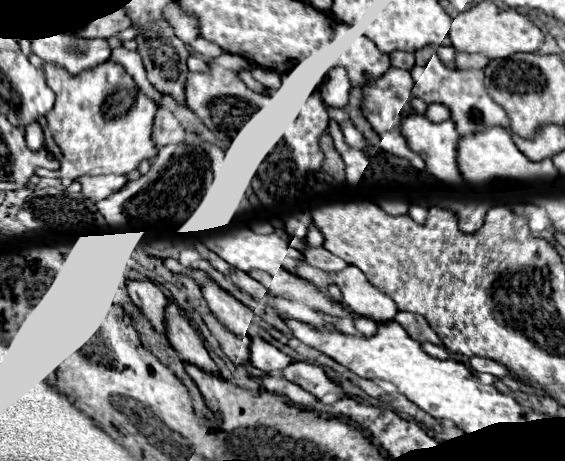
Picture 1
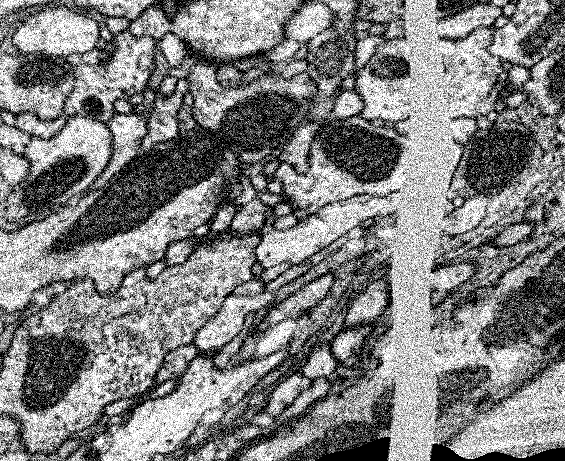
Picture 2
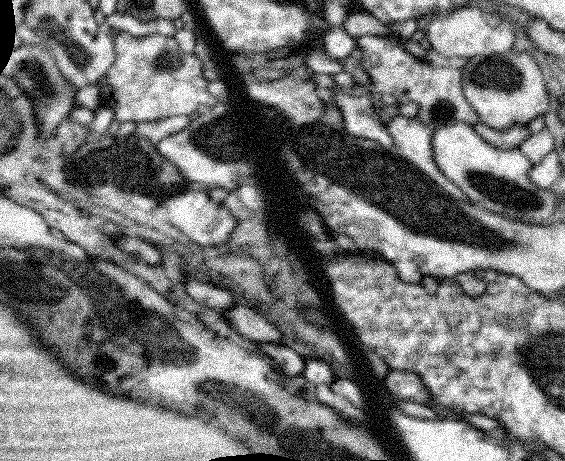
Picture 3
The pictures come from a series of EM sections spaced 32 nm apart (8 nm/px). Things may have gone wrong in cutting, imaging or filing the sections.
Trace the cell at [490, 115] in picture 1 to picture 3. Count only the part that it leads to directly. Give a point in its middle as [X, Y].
[440, 92]

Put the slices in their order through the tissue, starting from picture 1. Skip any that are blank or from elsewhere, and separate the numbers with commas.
1, 2, 3

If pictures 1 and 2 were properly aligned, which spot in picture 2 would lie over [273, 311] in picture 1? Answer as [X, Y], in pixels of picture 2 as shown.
[303, 329]

